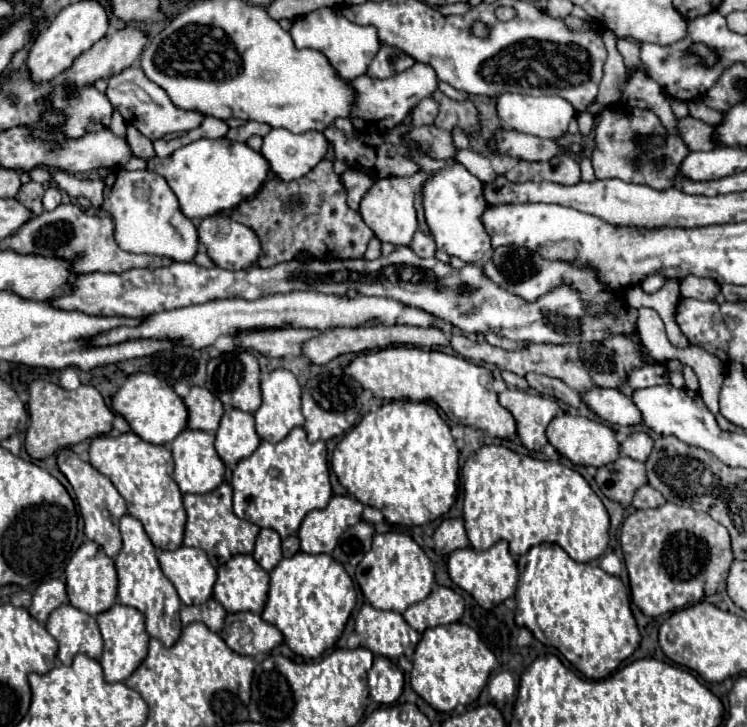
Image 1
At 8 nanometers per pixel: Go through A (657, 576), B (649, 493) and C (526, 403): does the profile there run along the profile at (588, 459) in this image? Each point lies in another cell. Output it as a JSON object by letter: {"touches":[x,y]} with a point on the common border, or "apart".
{"A":"apart","B":"apart","C":{"touches":[547,427]}}

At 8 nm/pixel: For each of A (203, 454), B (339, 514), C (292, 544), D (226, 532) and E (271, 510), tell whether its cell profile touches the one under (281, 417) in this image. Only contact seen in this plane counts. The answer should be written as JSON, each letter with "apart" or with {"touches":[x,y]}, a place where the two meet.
{"A":"apart","B":"apart","C":"apart","D":"apart","E":{"touches":[283,437]}}

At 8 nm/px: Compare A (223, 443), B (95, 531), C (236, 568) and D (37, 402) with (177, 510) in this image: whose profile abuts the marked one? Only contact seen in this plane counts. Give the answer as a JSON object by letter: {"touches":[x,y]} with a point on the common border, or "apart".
{"A":"apart","B":{"touches":[110,481]},"C":"apart","D":{"touches":[99,435]}}

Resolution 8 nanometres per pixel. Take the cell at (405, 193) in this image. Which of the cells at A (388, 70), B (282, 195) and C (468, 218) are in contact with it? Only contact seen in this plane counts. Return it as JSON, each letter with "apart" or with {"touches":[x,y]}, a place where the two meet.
{"A":"apart","B":{"touches":[366,223]},"C":{"touches":[428,180]}}

